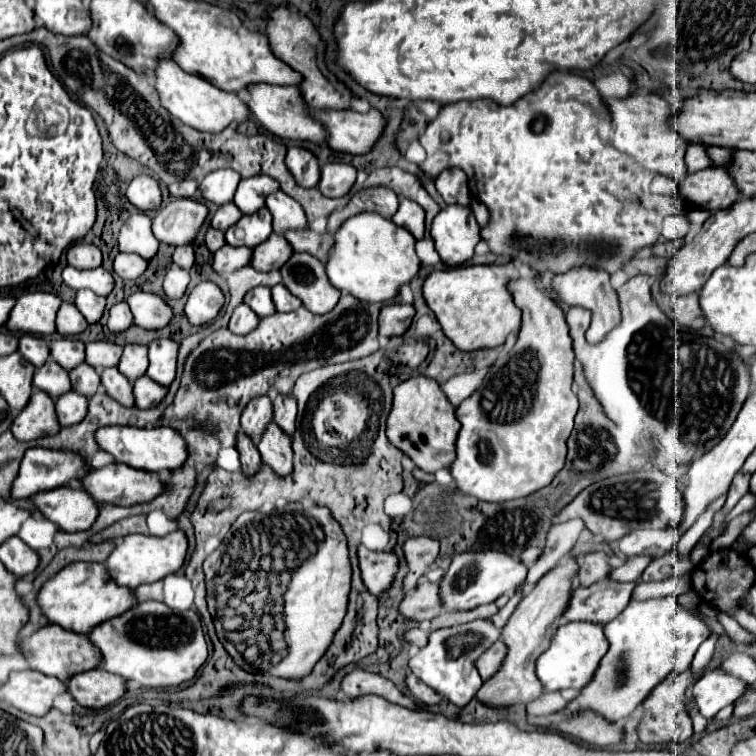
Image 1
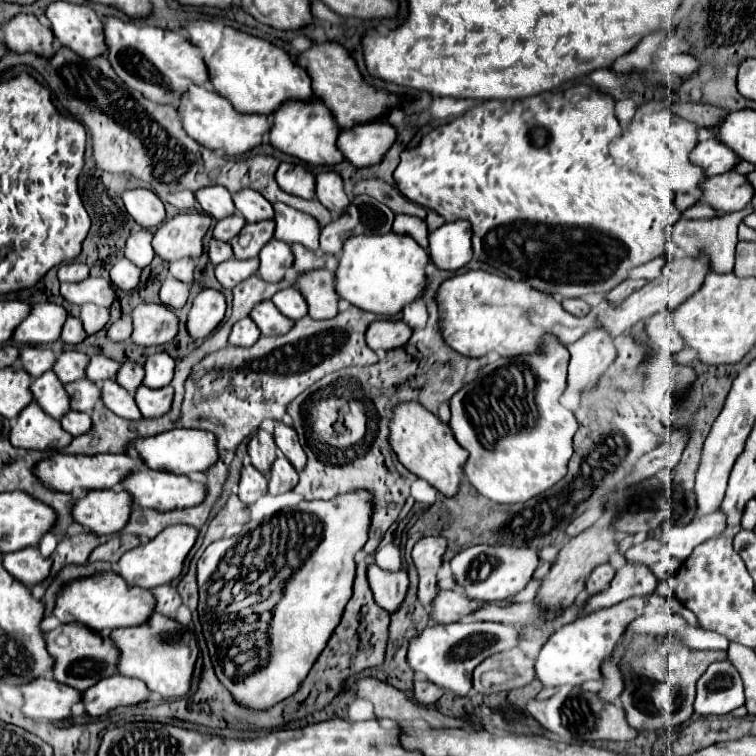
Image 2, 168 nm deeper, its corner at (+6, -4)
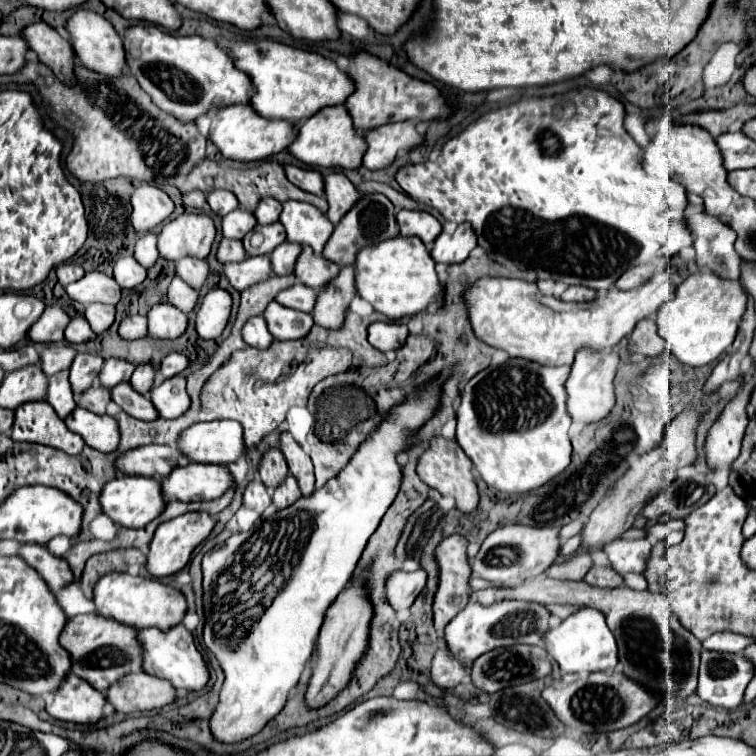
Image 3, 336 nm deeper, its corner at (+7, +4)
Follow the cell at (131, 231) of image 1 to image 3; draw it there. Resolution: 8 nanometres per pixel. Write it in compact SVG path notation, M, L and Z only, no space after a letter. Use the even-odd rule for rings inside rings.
M148 231L144 235L140 235L140 239L136 241L134 247L134 257L140 265L144 265L146 269L152 267L152 263L156 263L158 259L158 249L156 249L156 233Z

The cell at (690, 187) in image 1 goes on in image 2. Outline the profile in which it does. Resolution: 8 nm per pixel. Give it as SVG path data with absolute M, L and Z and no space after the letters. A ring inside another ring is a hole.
M723 173L715 177L707 177L701 183L701 201L711 205L717 211L733 213L741 211L751 203L753 189L745 175L741 173Z

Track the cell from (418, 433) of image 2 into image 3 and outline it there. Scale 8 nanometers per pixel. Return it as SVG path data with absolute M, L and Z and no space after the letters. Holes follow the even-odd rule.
M434 435L430 439L428 449L420 455L418 465L416 465L416 473L418 477L428 485L434 487L436 491L440 491L442 495L452 495L456 499L456 507L464 513L470 513L476 509L478 505L478 489L476 489L476 481L472 477L472 461L470 457L460 449L460 445L452 439L444 439L442 435Z

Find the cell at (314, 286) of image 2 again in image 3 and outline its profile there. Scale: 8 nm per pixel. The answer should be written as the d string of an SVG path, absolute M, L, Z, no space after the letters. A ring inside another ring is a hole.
M346 265L342 271L330 279L318 293L316 305L312 309L314 323L320 327L338 327L342 325L344 311L348 309L348 303L356 295L354 289L354 267Z

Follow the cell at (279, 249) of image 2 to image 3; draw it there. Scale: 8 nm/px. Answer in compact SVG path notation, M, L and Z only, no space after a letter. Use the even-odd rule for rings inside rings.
M284 241L280 243L272 253L270 253L270 263L272 263L272 271L276 275L290 275L294 271L294 261L300 253L300 245L298 243L290 243Z

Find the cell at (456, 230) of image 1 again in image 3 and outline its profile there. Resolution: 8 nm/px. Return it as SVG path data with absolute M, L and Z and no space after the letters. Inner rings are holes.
M460 223L456 225L456 229L450 231L442 231L438 235L438 239L434 241L432 247L432 259L438 263L462 263L470 251L476 247L476 237L474 237L474 229L470 223Z

